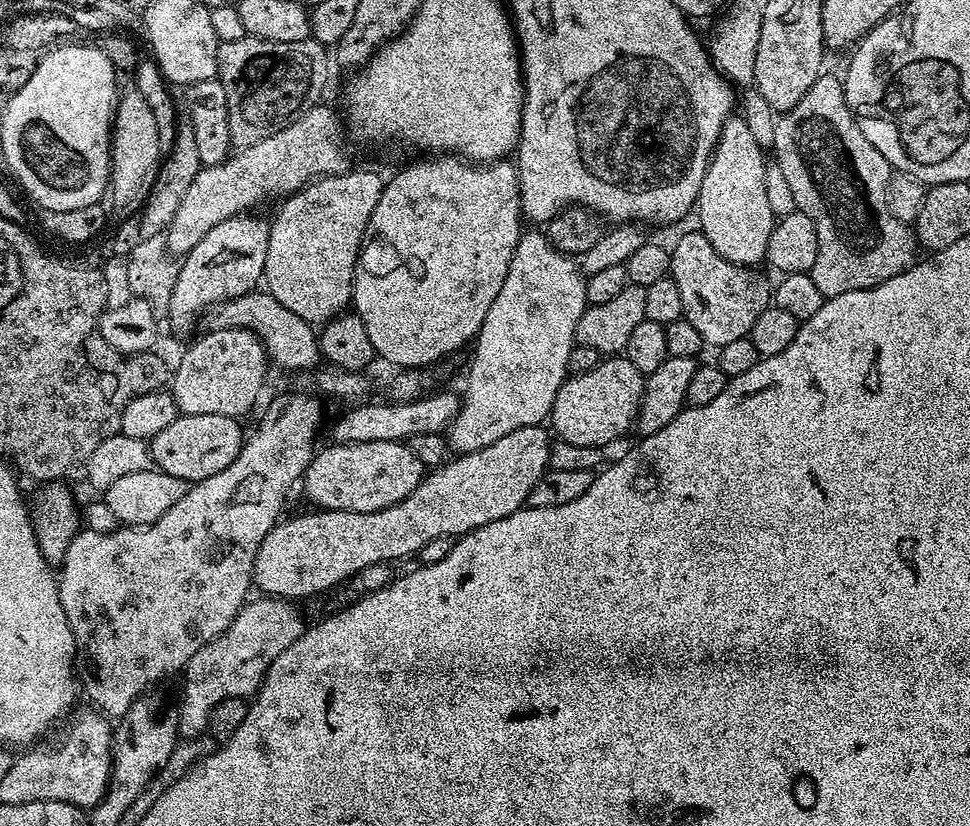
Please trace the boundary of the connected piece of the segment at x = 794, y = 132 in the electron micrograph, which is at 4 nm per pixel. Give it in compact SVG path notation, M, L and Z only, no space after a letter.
M821 74L814 86L802 94L802 102L777 119L771 148L795 207L814 222L817 230L817 258L810 275L814 278L814 286L822 290L825 298L878 286L894 278L894 274L902 274L918 260L913 229L890 214L888 191L894 169L878 150L874 150L874 146L870 146L866 134L862 134L856 116L846 102L843 79L839 75L828 75Z

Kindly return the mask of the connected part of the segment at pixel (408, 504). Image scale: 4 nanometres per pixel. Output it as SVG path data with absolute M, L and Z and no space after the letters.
M535 424L534 426L522 426L522 430L514 430L511 434L505 434L503 438L498 438L498 442L490 442L490 446L482 446L482 450L474 450L473 452L465 452L457 455L455 458L449 459L438 468L433 468L425 475L424 481L416 487L410 494L406 494L406 498L402 502L398 502L394 506L386 506L382 510L374 510L373 512L347 512L346 510L338 510L337 512L329 512L327 510L308 510L305 516L292 516L281 519L270 530L270 534L266 534L266 538L262 538L262 542L258 546L258 554L254 558L254 570L252 571L252 582L259 591L266 596L274 596L282 600L291 600L293 602L301 602L307 596L320 596L323 592L328 592L331 588L336 588L340 583L347 581L349 578L357 576L362 570L366 570L375 564L388 564L392 560L404 560L407 556L415 557L422 550L422 546L426 546L426 542L431 542L433 538L439 536L450 536L459 538L468 532L478 530L478 526L486 526L486 522L498 522L498 518L506 518L510 514L514 514L520 508L525 507L528 502L530 490L534 490L534 482L538 482L538 478L542 478L542 474L547 472L550 467L552 458L553 441L547 427Z

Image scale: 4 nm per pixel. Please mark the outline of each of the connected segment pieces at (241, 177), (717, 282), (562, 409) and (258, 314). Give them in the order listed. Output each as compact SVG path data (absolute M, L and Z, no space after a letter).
M321 102L306 110L300 120L278 130L278 134L270 134L270 138L262 138L262 142L254 142L254 146L239 149L221 164L201 167L174 214L174 222L168 227L166 239L171 255L183 258L218 226L218 222L251 213L271 196L287 198L321 176L347 169L348 152L336 137L342 132L342 116L337 109L336 112L327 102Z
M699 230L693 232L684 232L676 240L676 245L671 245L672 253L672 270L671 275L674 282L678 282L678 290L682 298L682 310L684 311L683 319L690 322L690 326L694 326L694 330L698 330L698 334L702 334L705 345L711 346L718 350L722 346L726 346L726 342L738 342L738 338L748 336L752 331L758 314L762 314L762 310L770 307L774 300L774 284L768 281L756 266L746 264L735 264L734 262L726 262L726 258L722 258L722 254L718 254L718 250L714 250L714 246L710 246L708 239L704 237L704 233Z
M612 354L601 359L594 370L586 370L577 376L569 375L554 398L554 406L550 417L550 428L559 439L570 442L574 446L594 446L604 448L615 442L619 436L633 431L636 423L636 411L640 409L640 399L644 393L645 373L639 372L623 354Z
M253 290L242 294L238 298L230 298L223 300L221 304L215 304L203 313L202 326L204 332L213 332L214 330L226 330L227 328L247 328L249 332L260 339L265 352L268 353L269 361L273 365L276 364L280 368L289 368L292 372L304 372L307 368L315 369L316 363L321 363L322 357L320 354L320 337L317 329L313 325L306 323L302 318L298 318L298 314L293 314L292 311L286 310L286 306L282 306L282 302L278 302L278 298L274 298L266 290Z

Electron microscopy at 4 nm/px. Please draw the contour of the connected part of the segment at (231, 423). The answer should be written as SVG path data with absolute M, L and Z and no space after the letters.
M224 414L177 415L174 422L149 441L153 465L171 477L182 478L189 484L204 481L213 474L218 474L238 456L243 448L244 433L237 417Z

